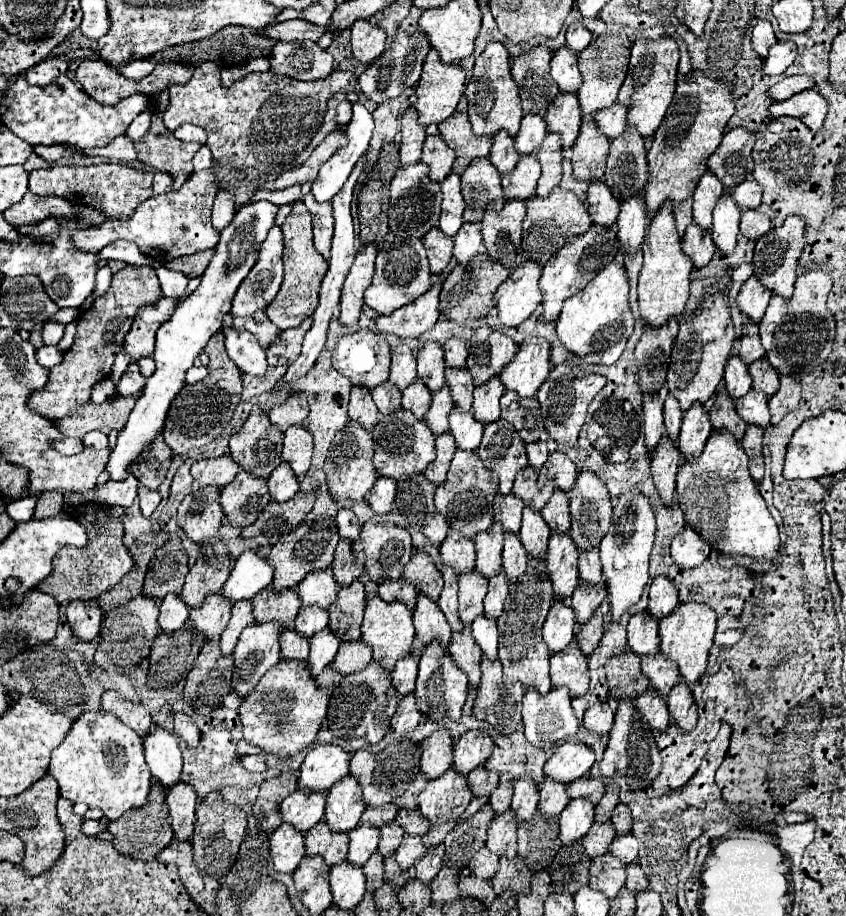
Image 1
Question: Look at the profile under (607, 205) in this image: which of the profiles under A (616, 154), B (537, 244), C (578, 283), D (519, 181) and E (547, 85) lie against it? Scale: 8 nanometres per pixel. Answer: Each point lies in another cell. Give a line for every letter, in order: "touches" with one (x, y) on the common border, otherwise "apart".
A: touches (611, 192)
B: touches (588, 214)
C: touches (604, 226)
D: apart
E: apart

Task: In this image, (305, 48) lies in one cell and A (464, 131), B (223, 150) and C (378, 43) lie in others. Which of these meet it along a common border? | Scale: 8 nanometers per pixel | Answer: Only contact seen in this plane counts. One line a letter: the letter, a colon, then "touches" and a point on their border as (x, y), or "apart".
A: apart
B: touches (300, 79)
C: apart

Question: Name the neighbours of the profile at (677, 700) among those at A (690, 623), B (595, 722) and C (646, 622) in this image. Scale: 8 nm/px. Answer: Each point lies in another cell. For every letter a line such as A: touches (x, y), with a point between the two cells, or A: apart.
A: touches (685, 685)
B: apart
C: apart

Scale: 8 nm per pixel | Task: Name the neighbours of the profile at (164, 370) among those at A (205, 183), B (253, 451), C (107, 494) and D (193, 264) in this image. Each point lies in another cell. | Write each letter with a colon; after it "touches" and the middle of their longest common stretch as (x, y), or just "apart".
A: touches (218, 241)
B: apart
C: touches (120, 480)
D: touches (208, 262)

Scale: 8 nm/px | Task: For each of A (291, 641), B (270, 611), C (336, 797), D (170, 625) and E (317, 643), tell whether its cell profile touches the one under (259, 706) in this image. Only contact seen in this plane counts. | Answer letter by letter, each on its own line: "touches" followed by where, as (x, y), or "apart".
A: touches (293, 660)
B: apart
C: apart
D: apart
E: touches (307, 672)

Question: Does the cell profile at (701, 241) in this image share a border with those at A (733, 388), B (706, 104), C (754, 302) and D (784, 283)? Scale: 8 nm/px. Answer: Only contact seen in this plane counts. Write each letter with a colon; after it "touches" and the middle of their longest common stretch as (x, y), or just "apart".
A: apart
B: touches (686, 228)
C: apart
D: apart

